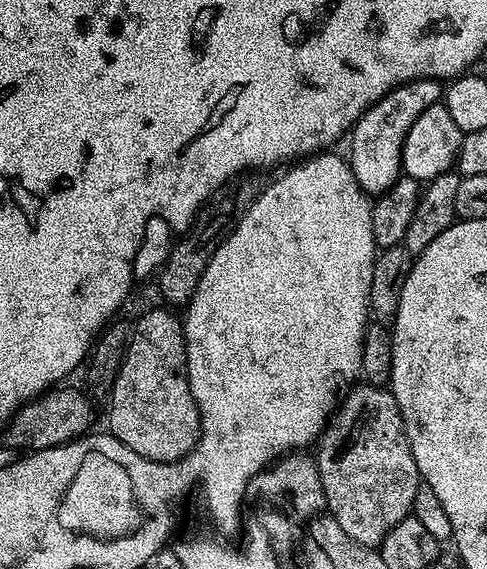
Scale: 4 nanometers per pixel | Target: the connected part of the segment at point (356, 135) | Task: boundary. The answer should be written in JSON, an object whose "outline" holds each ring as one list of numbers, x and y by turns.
{"outline":[[424,77,421,81,409,81,406,85,395,87,387,95,383,95,363,116,359,118,353,125,351,130,351,138,353,142,349,145,349,153,347,152,347,160,351,171,355,175,355,179,359,183,359,187,364,189,366,194,380,195,386,193,391,186,397,182,397,178,402,176,401,152,403,151,403,143,407,137,407,131,411,131,411,123,415,123,415,119,419,119,419,115,423,115,423,111,427,111,427,107,438,104,443,97,443,85,440,80,432,77]]}

